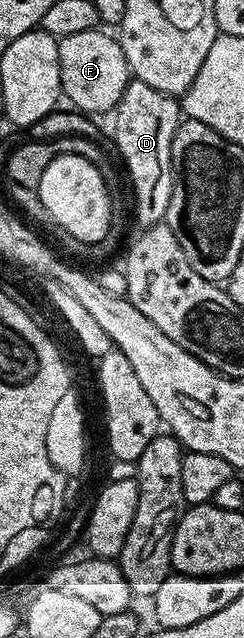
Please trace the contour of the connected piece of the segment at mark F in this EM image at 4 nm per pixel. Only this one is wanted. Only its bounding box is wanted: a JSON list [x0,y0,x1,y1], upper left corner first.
[58,28,132,116]

